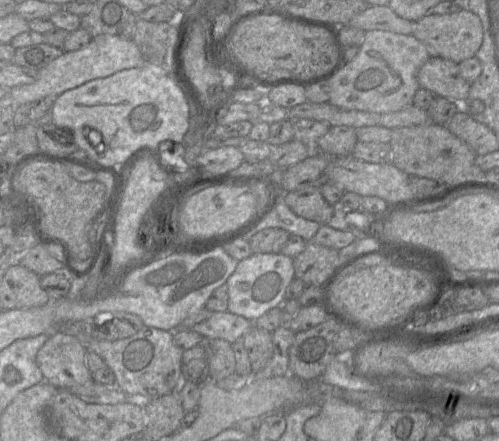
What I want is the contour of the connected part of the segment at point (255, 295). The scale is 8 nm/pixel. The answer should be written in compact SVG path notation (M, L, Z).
M281 253L252 254L238 262L235 271L226 281L229 295L228 312L255 322L285 300L286 291L294 278L293 258Z

